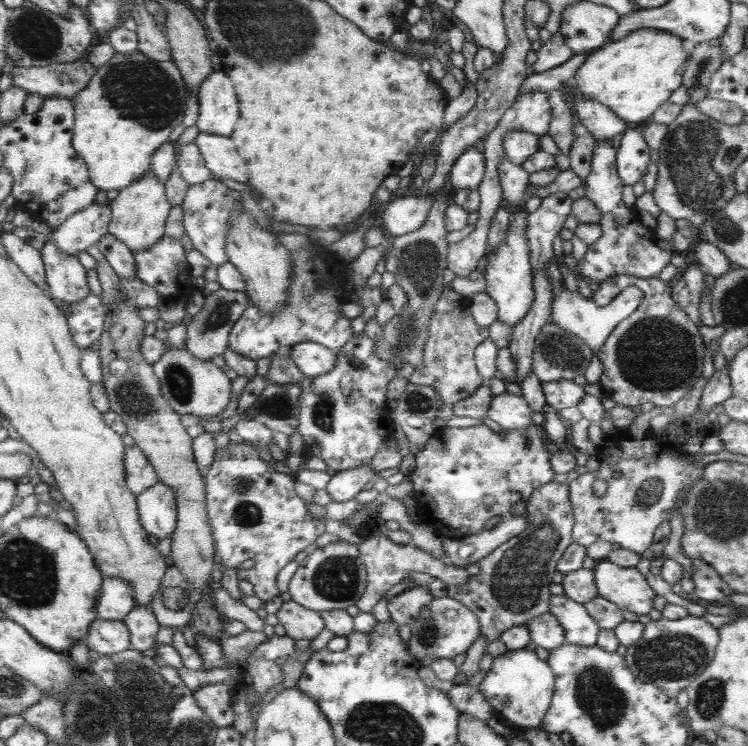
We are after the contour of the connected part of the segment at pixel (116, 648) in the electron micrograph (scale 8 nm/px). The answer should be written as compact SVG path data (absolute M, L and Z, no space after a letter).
M98 617L86 639L92 651L101 655L114 655L133 649L129 626L124 621Z

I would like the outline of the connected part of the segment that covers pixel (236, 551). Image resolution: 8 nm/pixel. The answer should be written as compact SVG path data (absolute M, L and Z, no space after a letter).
M252 443L229 444L218 449L216 460L205 477L218 556L222 556L226 566L238 570L241 580L252 581L256 585L256 596L264 602L278 598L283 593L278 586L280 572L294 562L300 552L316 544L322 534L328 534L325 521L310 514L306 500L296 490L296 479L276 470L260 456L260 450Z

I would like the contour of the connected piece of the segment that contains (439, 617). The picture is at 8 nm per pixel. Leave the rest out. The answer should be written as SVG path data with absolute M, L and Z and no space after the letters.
M436 597L434 602L424 610L424 616L410 624L412 637L409 648L419 660L426 656L454 659L460 654L468 654L470 648L481 635L481 624L477 615L461 600L451 597Z

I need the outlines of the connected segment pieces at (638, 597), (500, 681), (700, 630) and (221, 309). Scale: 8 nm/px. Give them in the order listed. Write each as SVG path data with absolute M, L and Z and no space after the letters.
M604 560L593 570L598 595L637 615L652 612L657 594L636 567L622 568Z
M525 649L507 651L494 658L478 692L486 698L494 714L506 723L521 728L538 728L551 706L555 690L555 675L546 661Z
M690 614L680 620L662 617L645 624L642 638L628 647L623 658L637 678L656 685L668 697L679 698L679 693L695 682L713 662L718 644L719 630L702 617Z
M223 287L217 292L212 292L207 296L204 308L188 324L186 350L198 356L200 360L208 360L208 362L212 362L218 356L224 357L224 354L231 348L234 326L250 309L251 304L251 297L247 292L230 291Z

